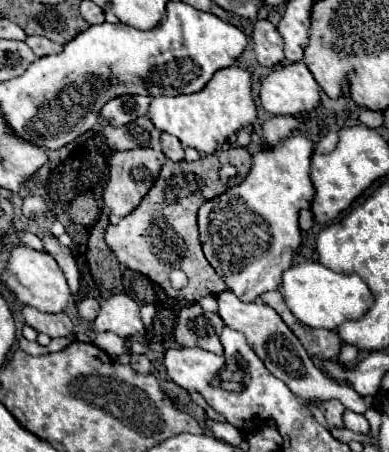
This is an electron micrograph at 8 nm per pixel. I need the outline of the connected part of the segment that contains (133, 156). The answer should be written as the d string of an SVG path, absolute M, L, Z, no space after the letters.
M135 148L135 150L125 150L125 152L115 152L111 158L111 172L109 172L109 182L103 192L103 200L109 206L111 214L115 216L127 216L137 208L137 204L143 200L147 190L153 186L161 164L165 162L165 154L157 152L153 148Z

